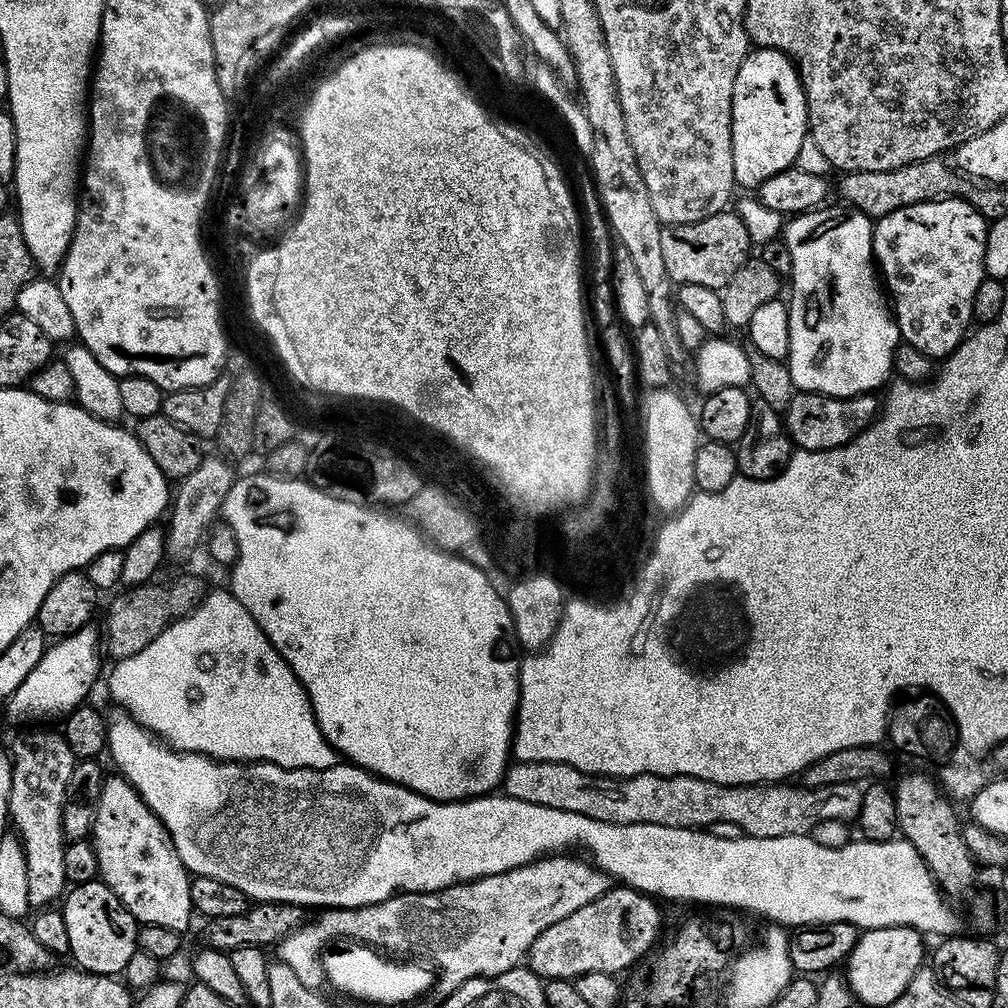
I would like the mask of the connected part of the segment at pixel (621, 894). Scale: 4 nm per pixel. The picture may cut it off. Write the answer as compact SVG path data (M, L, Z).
M627 886L609 887L602 898L574 910L574 914L554 922L554 926L546 926L534 938L526 957L527 971L544 980L570 981L595 972L620 974L639 956L646 955L655 942L660 932L659 906L645 892Z

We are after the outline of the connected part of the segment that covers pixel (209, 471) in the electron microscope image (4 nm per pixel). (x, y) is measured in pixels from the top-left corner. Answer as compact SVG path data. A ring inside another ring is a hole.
M205 455L201 459L198 470L190 474L185 480L179 481L174 488L174 499L170 504L170 515L166 523L166 552L169 557L180 560L192 552L196 543L205 539L206 533L213 527L215 516L221 515L226 494L230 494L234 473L227 464L227 459L219 455ZM224 459L224 460L219 460ZM172 512L172 517L171 516Z

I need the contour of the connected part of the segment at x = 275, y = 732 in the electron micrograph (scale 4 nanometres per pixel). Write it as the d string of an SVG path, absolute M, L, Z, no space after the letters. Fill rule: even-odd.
M209 591L204 599L196 605L189 616L176 620L150 642L150 646L143 648L125 660L117 660L111 665L112 673L108 676L108 692L121 704L123 711L136 720L143 728L147 728L153 736L164 741L169 748L177 752L199 752L201 756L211 756L213 760L230 760L233 762L263 762L277 764L283 768L333 768L338 762L338 753L329 744L327 738L320 732L316 715L312 713L312 703L308 701L306 690L298 682L294 670L278 654L278 650L266 638L266 634L254 622L254 618L238 602L238 598L231 591Z

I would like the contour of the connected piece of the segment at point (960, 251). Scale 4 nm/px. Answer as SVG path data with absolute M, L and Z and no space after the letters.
M959 198L918 202L917 204L906 206L902 210L894 210L890 214L879 217L875 221L872 229L872 255L874 257L874 263L879 275L882 277L883 283L886 285L887 295L894 305L896 325L900 327L903 343L907 347L917 348L922 354L933 358L947 358L952 355L956 347L966 338L966 333L969 331L968 324L971 325L973 323L972 307L974 306L974 290L978 290L978 286L986 278L984 274L984 251L986 250L988 225L989 221L985 220L983 214L974 205L968 204Z

